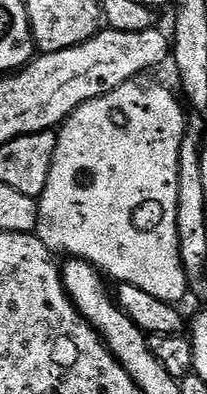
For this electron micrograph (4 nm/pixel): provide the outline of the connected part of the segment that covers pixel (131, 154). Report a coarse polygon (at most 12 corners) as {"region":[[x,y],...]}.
{"region":[[145,81],[56,132],[37,238],[181,305],[182,100]]}

